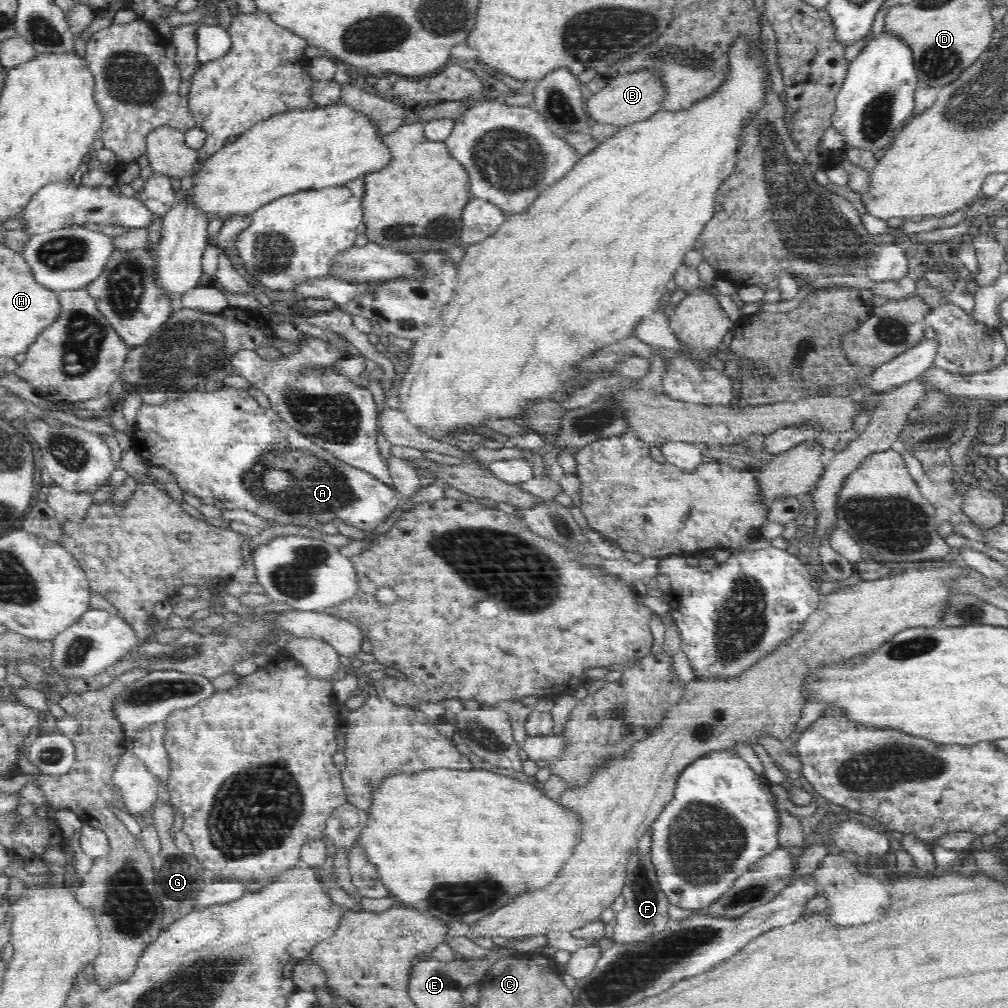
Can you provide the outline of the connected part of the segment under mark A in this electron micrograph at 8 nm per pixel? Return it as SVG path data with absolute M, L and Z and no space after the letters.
M222 388L222 390L206 392L206 394L200 394L200 392L192 390L192 392L184 394L180 400L166 402L164 406L142 406L142 410L138 414L138 420L136 420L136 432L131 435L131 439L132 450L142 456L142 460L150 460L152 466L164 466L164 468L172 470L182 491L188 490L188 492L196 494L203 504L212 504L212 506L218 506L218 508L224 508L224 510L243 509L256 514L256 516L260 516L260 518L264 518L264 520L272 520L272 522L278 522L278 524L298 524L298 526L306 526L319 530L320 524L330 524L338 521L338 523L352 525L357 529L362 529L372 534L376 526L380 522L384 522L384 518L390 512L394 512L394 508L398 506L399 495L393 488L384 485L365 470L354 468L354 466L350 466L339 458L334 457L326 449L316 445L310 438L304 436L300 431L289 427L278 416L276 411L260 406L254 397L250 396L248 392L242 392L242 389Z

